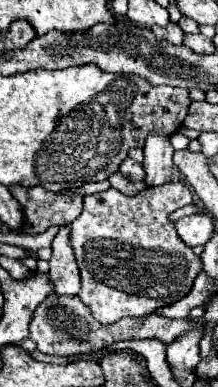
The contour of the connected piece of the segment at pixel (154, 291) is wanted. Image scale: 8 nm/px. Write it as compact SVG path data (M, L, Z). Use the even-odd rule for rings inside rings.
M178 180L162 186L150 186L136 196L122 196L116 188L108 188L104 192L92 194L84 198L82 214L68 224L70 228L70 246L74 250L74 258L82 276L80 300L92 310L94 318L100 324L112 324L124 316L146 316L182 300L198 272L202 270L202 260L188 248L174 230L174 222L170 214L192 202L190 188Z

